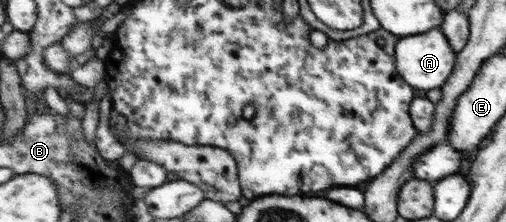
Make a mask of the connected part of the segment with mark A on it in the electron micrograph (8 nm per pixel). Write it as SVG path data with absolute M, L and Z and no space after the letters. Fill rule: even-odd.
M440 28L421 35L399 37L396 46L397 70L414 88L432 90L441 88L456 69L457 52Z

